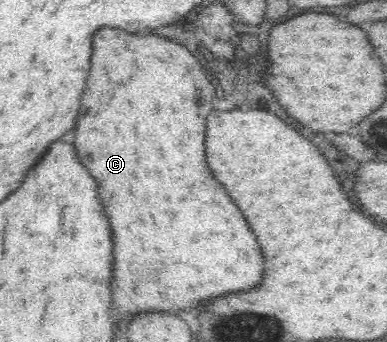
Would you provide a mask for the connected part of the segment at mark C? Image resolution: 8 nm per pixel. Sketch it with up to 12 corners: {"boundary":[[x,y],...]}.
{"boundary":[[99,29],[75,149],[112,313],[263,281],[191,47]]}

